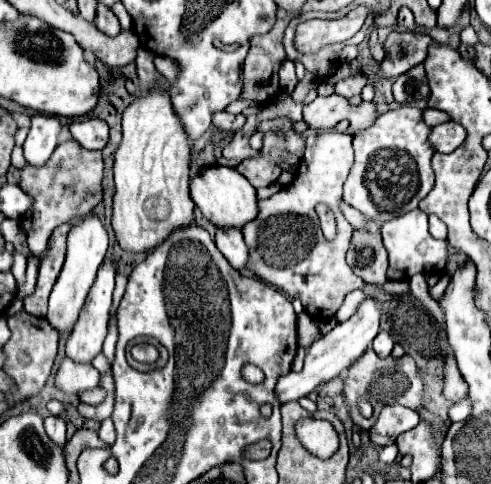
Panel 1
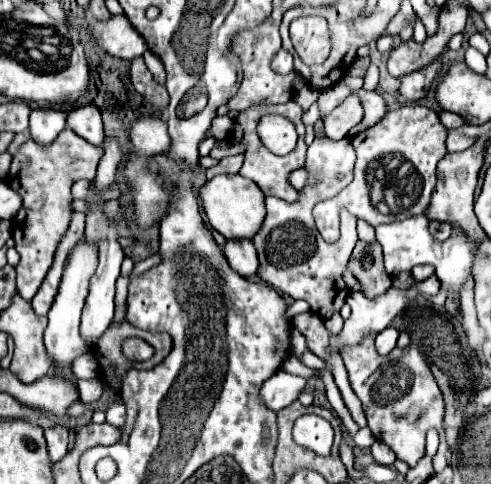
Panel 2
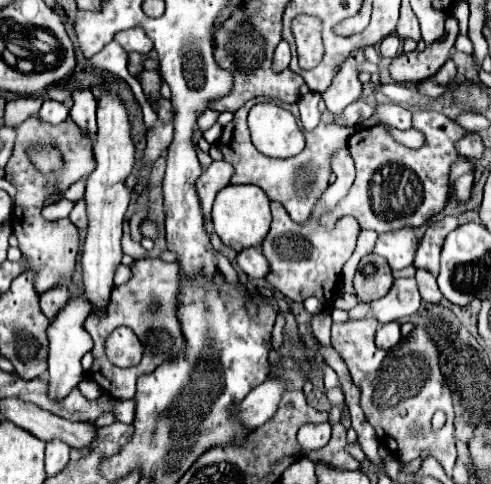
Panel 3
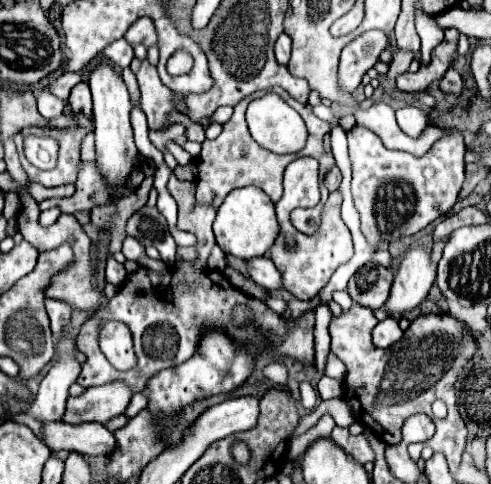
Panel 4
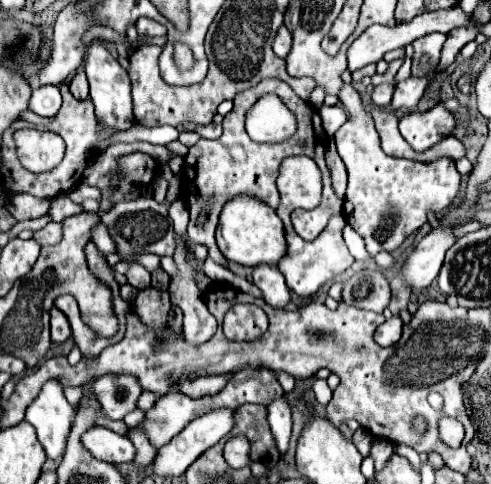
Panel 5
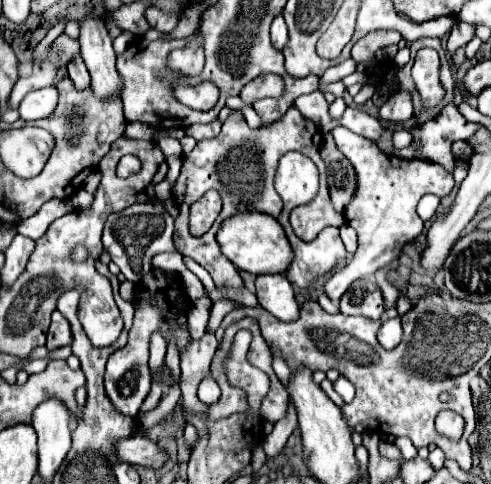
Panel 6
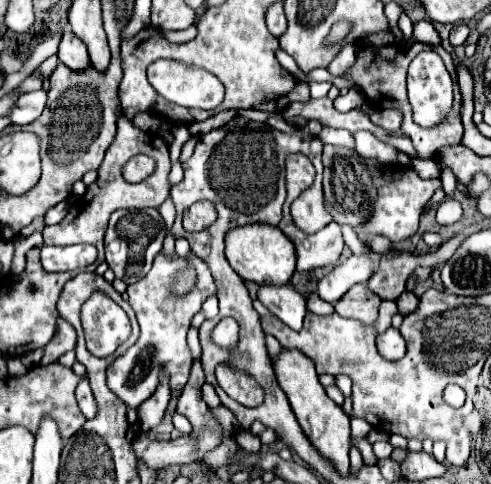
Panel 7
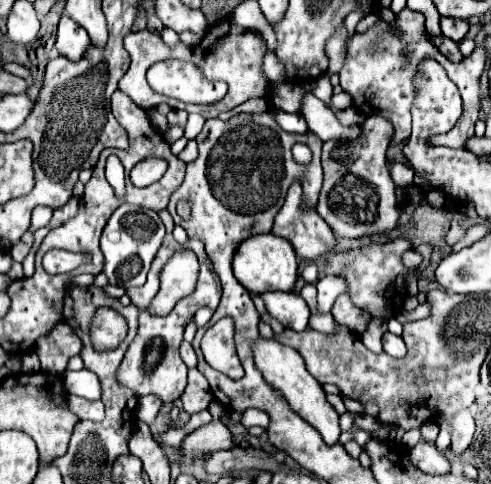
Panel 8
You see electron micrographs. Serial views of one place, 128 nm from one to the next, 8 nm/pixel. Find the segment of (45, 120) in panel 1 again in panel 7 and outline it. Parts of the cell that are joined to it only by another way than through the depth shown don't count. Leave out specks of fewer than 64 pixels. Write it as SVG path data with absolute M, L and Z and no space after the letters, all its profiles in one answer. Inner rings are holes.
M36 90L36 92L30 92L30 94L22 94L16 104L12 106L8 118L12 124L30 124L34 122L42 110L46 106L46 92L44 90Z

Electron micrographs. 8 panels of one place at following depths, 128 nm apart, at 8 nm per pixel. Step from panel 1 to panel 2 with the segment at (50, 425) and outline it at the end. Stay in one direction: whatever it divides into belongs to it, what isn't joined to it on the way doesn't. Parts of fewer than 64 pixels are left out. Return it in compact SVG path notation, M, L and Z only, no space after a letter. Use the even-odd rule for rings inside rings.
M48 428L44 430L46 442L48 442L48 454L52 462L62 460L68 454L68 428Z

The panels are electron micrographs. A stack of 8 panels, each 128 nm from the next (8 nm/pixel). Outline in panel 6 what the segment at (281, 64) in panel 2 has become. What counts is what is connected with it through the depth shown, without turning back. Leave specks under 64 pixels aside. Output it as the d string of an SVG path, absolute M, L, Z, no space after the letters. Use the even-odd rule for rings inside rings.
M282 14L274 18L270 32L272 32L272 44L274 44L278 50L282 50L282 46L284 46L286 40L288 40L288 30L286 30L286 22L284 22Z

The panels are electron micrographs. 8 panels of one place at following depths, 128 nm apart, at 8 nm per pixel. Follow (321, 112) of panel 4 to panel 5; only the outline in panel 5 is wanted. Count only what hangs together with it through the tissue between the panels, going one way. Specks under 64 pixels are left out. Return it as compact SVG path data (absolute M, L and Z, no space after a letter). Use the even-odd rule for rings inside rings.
M322 106L318 112L320 112L322 124L324 124L324 130L328 136L332 136L348 120L346 112L340 106Z

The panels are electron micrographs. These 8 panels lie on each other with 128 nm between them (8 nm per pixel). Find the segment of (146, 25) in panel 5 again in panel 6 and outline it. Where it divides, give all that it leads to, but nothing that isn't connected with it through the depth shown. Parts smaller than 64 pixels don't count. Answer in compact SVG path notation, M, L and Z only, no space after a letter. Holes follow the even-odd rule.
M150 6L146 10L146 20L152 28L160 30L160 32L172 32L178 24L178 14L170 14L170 12L164 12L160 10L158 6Z

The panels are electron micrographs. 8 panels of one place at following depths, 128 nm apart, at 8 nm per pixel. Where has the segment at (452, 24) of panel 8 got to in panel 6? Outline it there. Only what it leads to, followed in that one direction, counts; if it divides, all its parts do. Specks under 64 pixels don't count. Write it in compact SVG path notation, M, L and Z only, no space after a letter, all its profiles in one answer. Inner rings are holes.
M458 22L452 26L452 32L450 32L450 38L448 38L448 52L456 52L460 46L466 46L474 36L474 26L472 24L466 24L466 22Z

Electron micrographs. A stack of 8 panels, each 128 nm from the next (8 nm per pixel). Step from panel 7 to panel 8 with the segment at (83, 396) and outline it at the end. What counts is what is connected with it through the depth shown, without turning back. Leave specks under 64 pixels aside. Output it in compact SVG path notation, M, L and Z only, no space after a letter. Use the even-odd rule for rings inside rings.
M68 396L68 406L80 420L92 420L92 422L104 420L104 404L100 400L90 402L80 396Z

